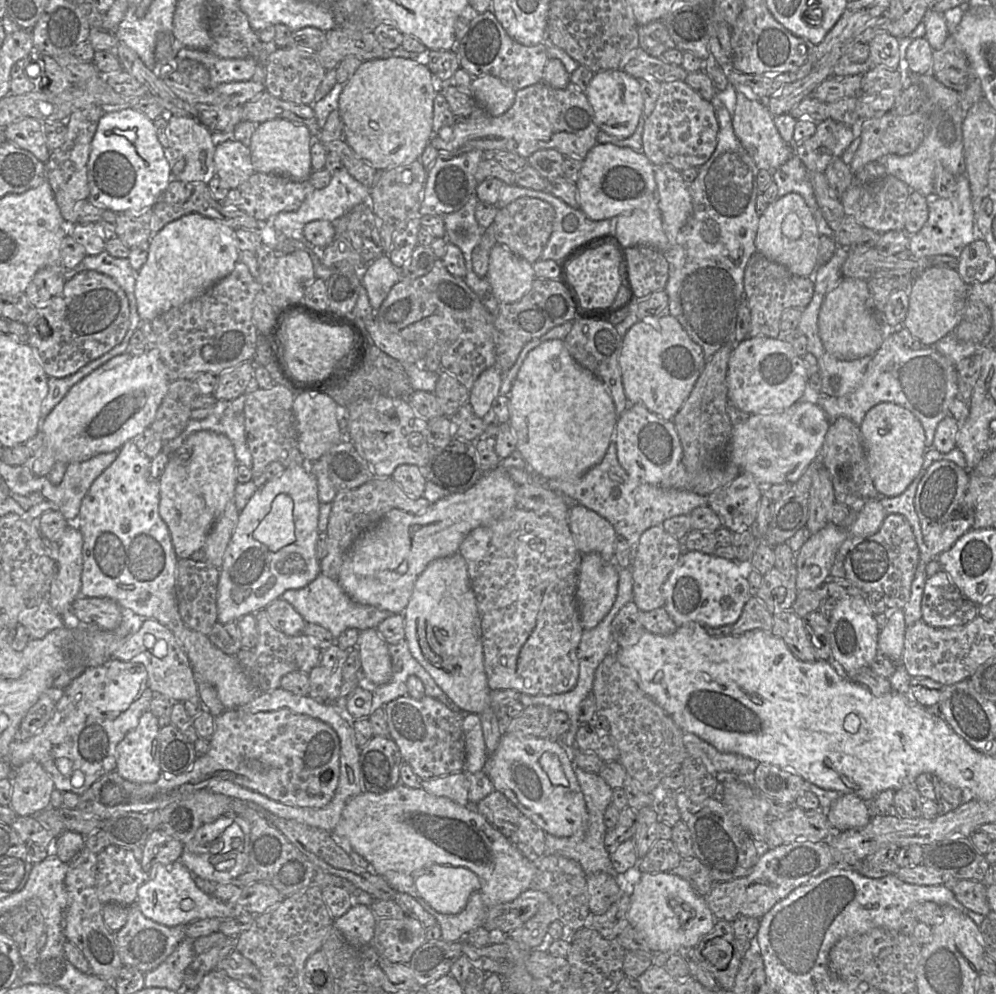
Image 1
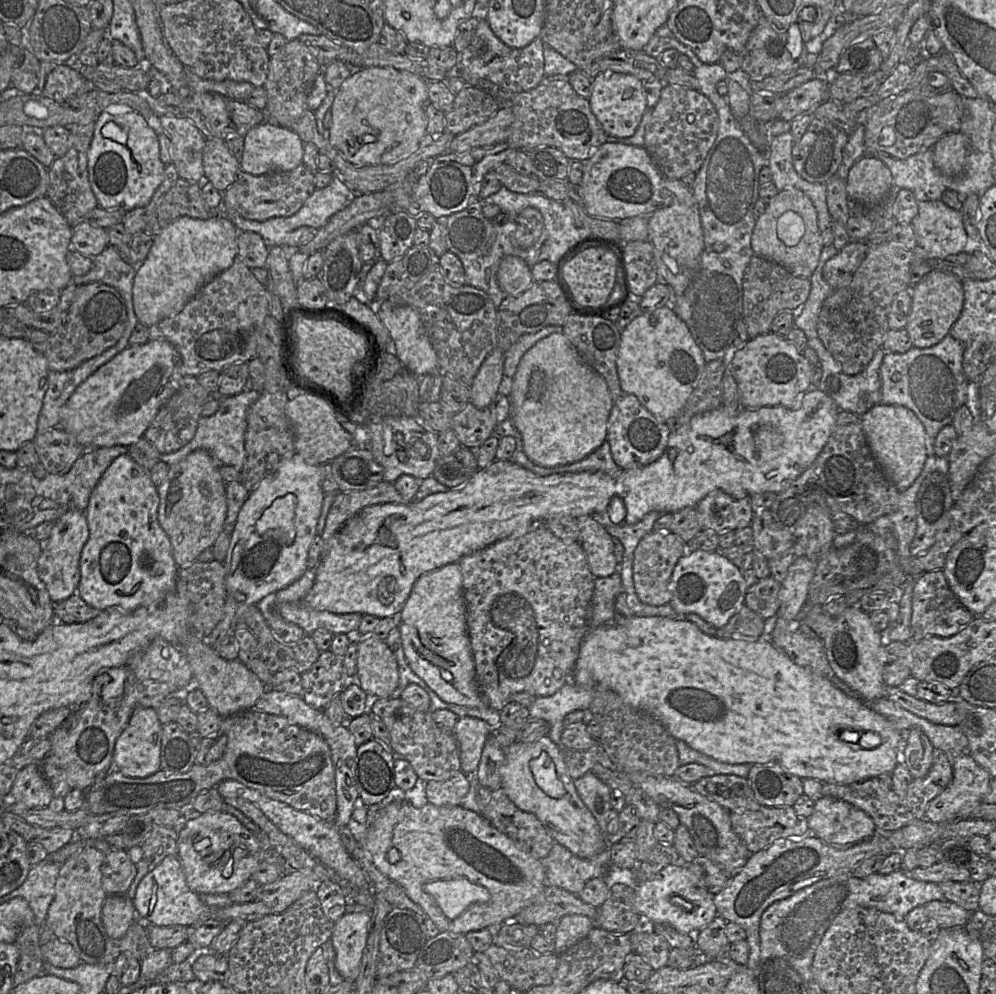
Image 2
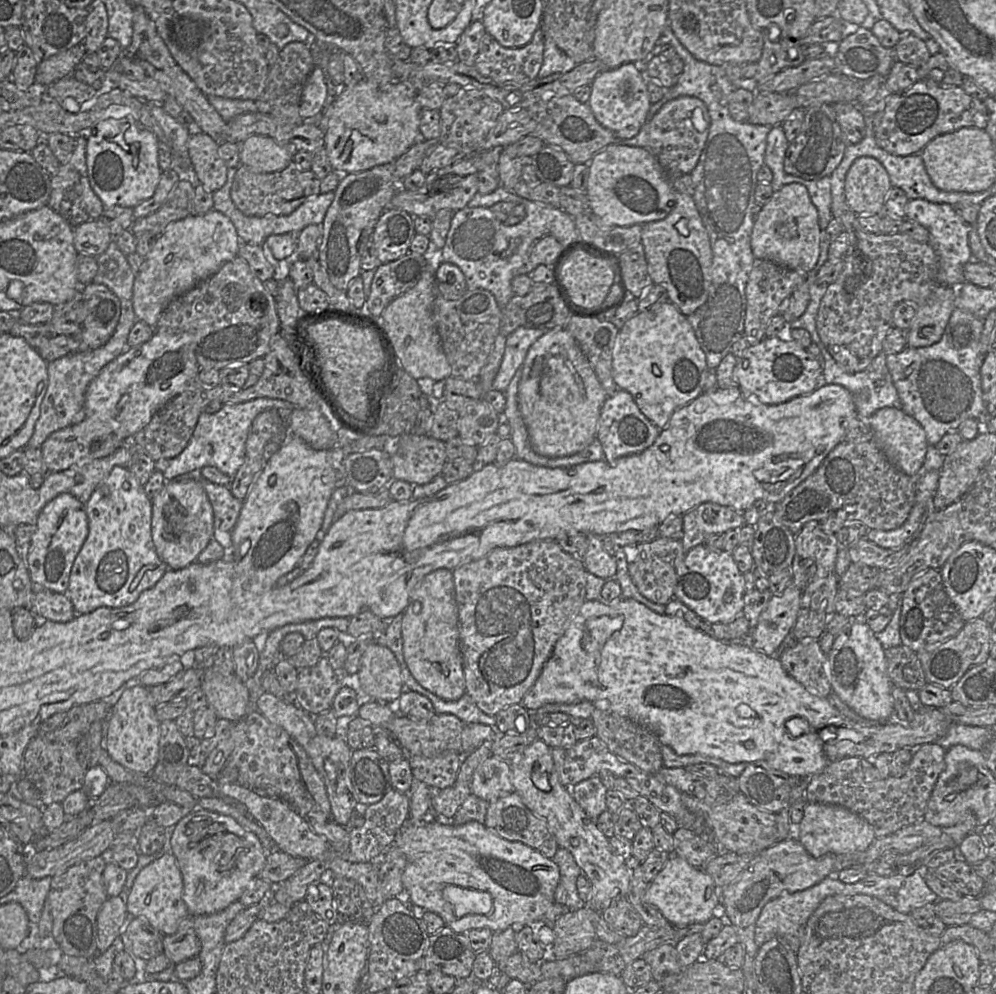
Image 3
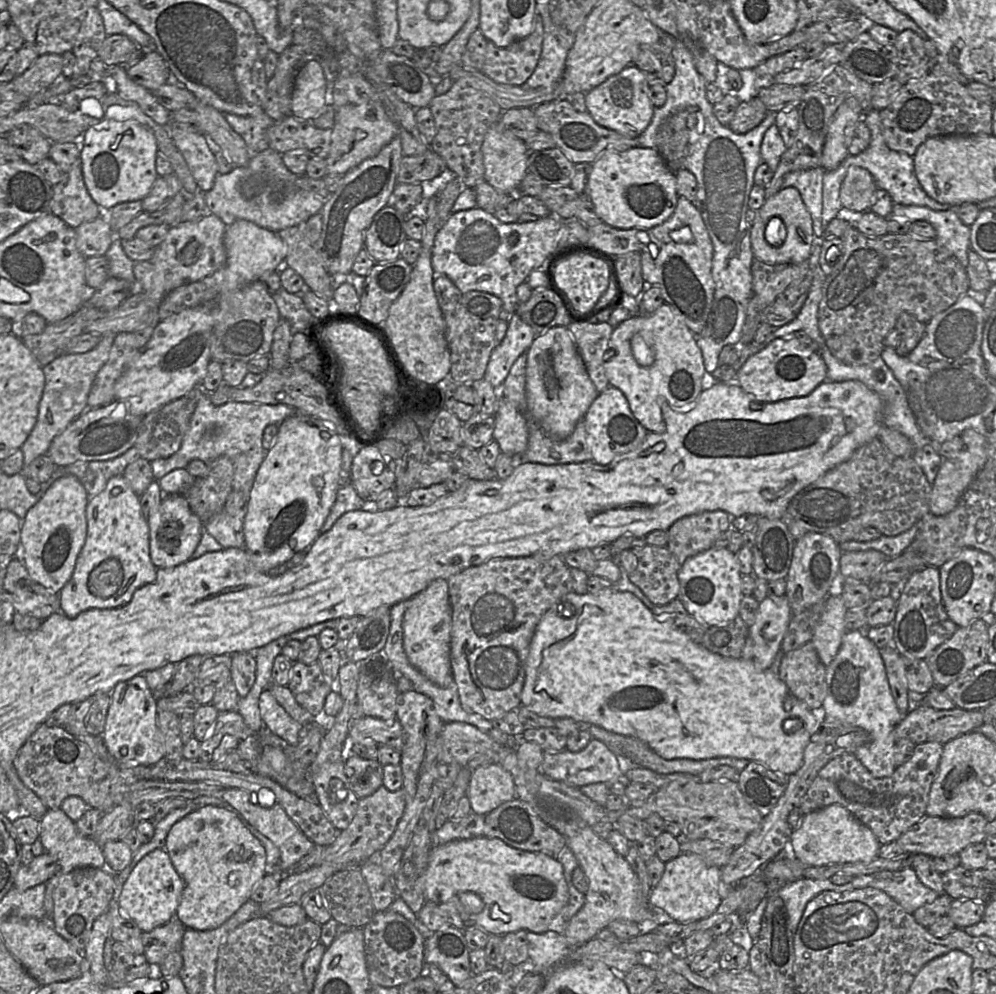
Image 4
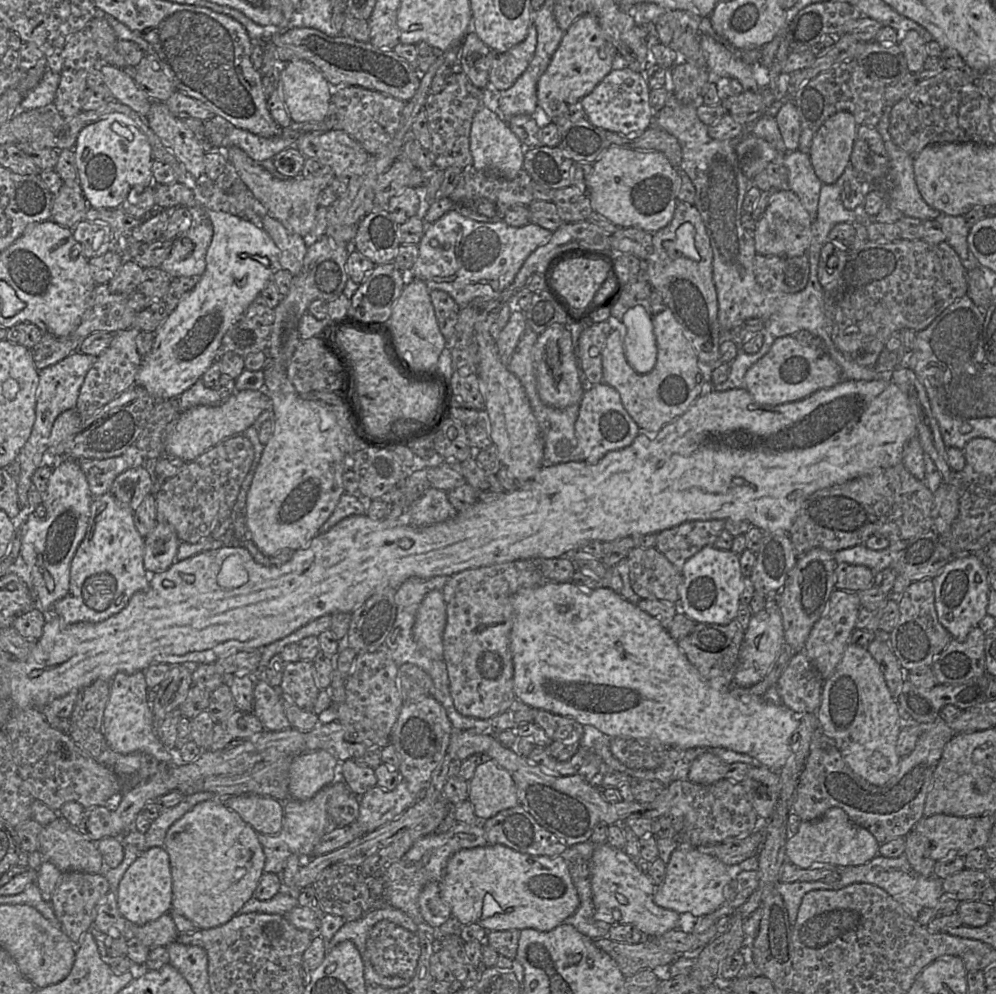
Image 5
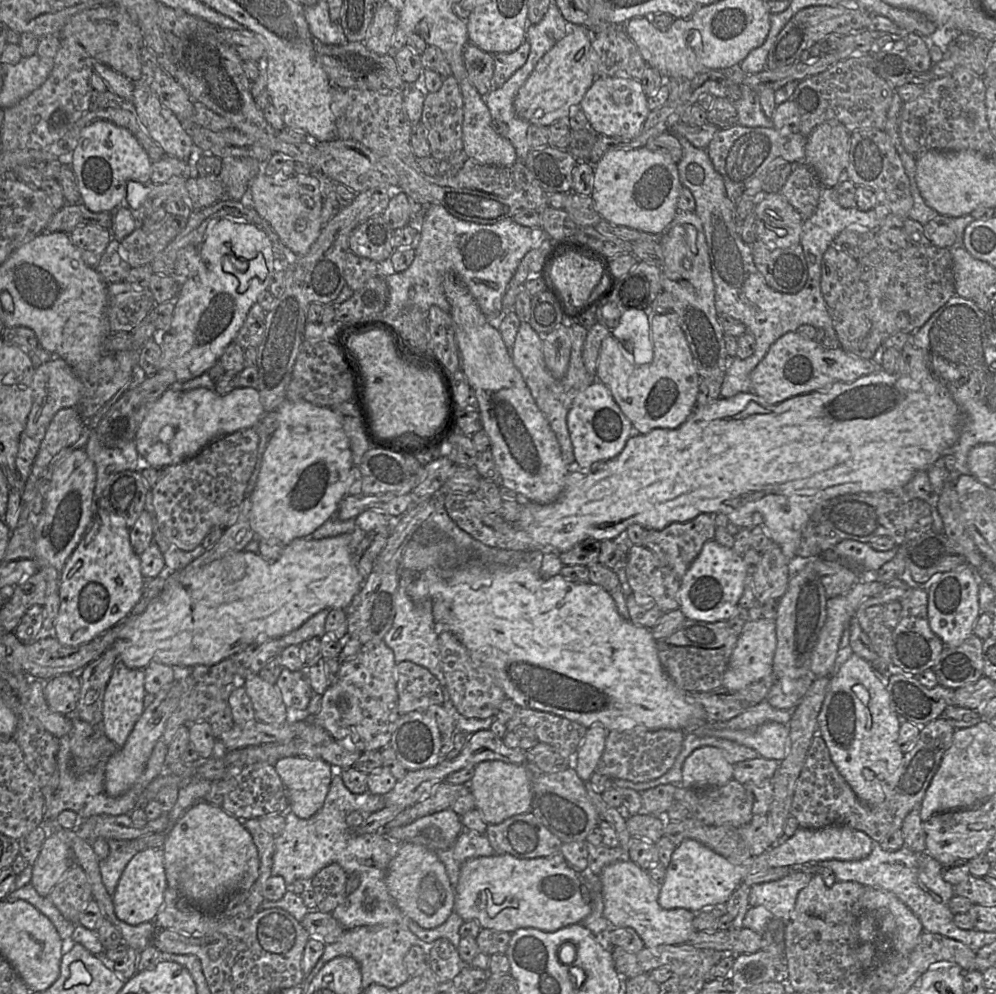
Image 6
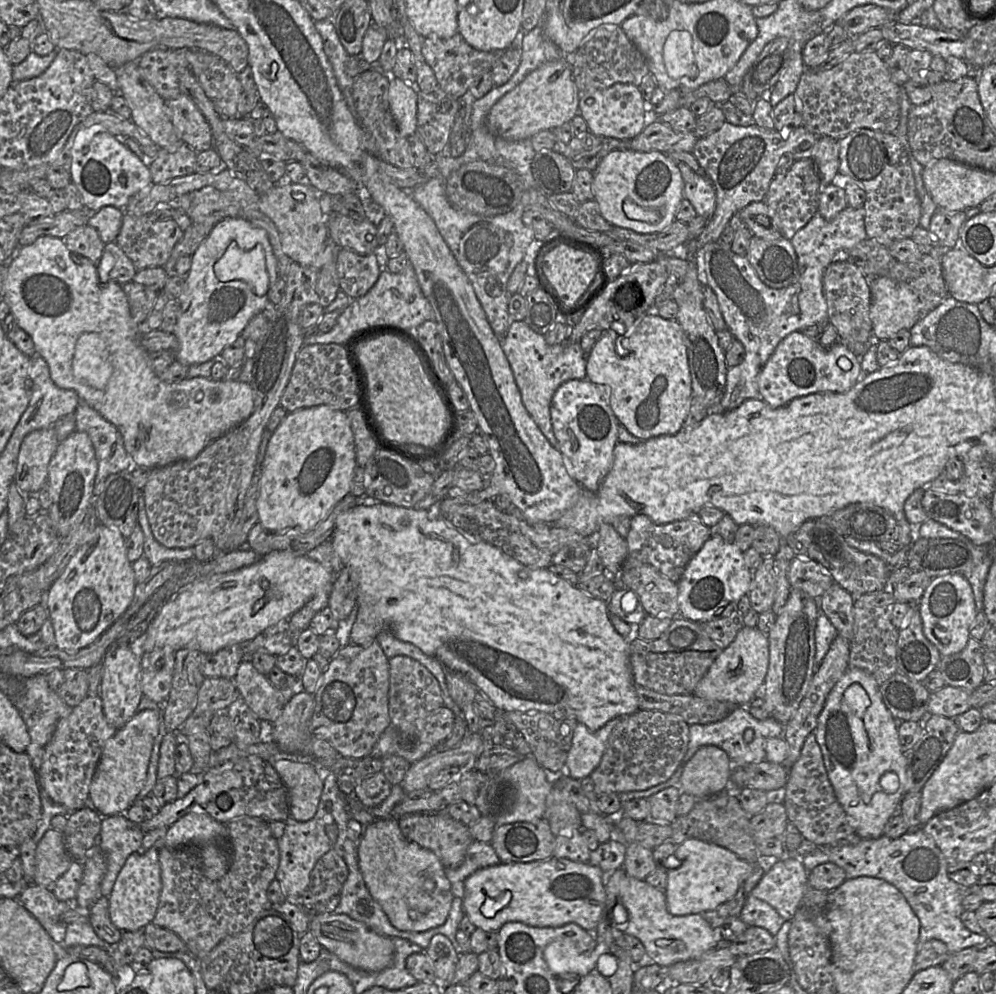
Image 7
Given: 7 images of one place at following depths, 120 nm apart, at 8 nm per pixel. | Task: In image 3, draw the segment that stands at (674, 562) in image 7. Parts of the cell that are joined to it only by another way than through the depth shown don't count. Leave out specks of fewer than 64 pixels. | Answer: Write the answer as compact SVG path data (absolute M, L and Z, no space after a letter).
M705 502L688 511L683 516L683 550L705 544L715 534L725 534L729 530L746 525L744 512L712 502Z

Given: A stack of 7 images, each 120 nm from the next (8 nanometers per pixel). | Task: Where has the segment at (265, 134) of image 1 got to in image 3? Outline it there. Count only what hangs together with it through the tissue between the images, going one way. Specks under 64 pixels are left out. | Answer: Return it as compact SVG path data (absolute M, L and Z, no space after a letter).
M251 135L241 144L241 164L256 173L285 169L294 158L296 149L278 143L269 136Z

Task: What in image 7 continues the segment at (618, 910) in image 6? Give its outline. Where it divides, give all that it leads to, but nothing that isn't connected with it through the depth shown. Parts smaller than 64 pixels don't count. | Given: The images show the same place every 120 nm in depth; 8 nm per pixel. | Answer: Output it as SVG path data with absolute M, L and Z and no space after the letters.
M626 877L620 884L622 904L628 911L628 921L616 924L616 928L638 938L644 945L646 954L660 966L670 966L677 962L687 961L716 948L718 932L702 917L701 914L682 916L672 915L666 904L665 893L645 880Z

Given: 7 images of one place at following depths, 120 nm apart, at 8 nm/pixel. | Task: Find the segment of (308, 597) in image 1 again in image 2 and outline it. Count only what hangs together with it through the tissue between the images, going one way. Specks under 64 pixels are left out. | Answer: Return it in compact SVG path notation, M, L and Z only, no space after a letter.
M307 569L298 580L277 591L274 596L277 611L286 621L301 627L307 635L326 629L334 635L356 636L362 614L334 614L307 605L305 597L311 590L315 577L315 569Z

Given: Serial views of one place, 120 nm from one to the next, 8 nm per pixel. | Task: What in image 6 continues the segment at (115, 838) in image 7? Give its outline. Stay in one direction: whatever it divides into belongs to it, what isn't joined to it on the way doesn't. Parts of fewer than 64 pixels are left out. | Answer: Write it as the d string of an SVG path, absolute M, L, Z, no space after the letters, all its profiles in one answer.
M106 840L109 845L109 855L99 861L99 869L105 889L112 896L126 865L138 851L133 840Z

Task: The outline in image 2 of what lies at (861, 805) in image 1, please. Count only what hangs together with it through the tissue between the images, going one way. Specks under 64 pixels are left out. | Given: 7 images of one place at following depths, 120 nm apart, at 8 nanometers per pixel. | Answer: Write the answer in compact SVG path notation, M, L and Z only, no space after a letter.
M831 796L815 802L808 825L811 834L834 846L852 846L876 832L872 818L865 811Z

